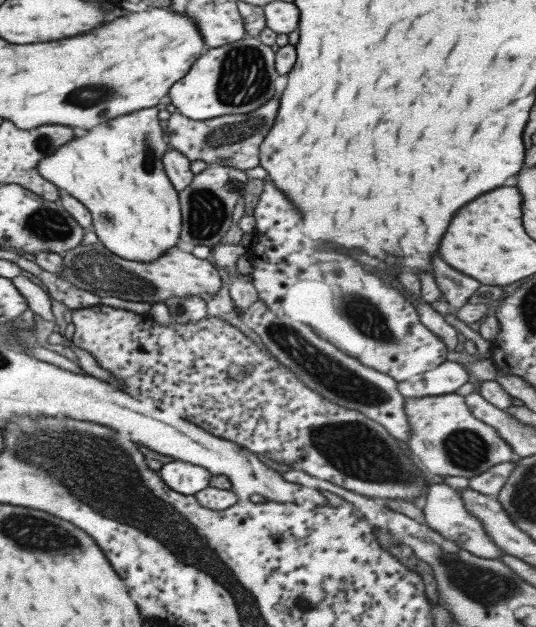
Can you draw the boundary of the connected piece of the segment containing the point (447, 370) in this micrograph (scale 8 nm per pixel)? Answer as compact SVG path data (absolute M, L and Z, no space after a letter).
M446 360L430 371L397 382L397 390L405 398L444 395L454 393L466 381L468 372L465 366Z

